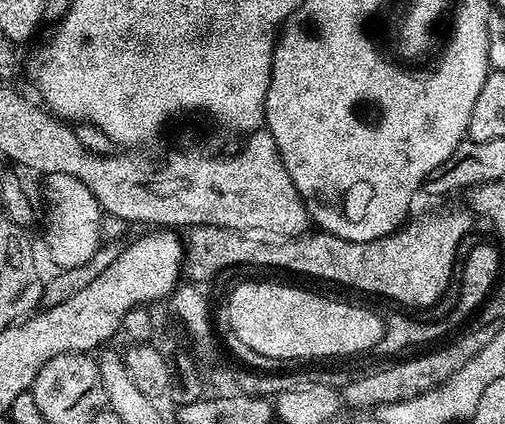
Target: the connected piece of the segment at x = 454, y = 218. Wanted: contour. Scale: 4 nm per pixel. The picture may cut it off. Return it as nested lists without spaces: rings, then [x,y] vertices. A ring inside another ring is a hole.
[[[464,209],[428,213],[417,221],[409,220],[390,236],[373,241],[343,241],[333,233],[323,231],[309,231],[291,239],[255,241],[255,236],[240,233],[237,229],[197,225],[187,230],[188,237],[186,233],[186,273],[192,276],[189,278],[193,282],[205,283],[223,269],[232,269],[235,265],[273,265],[276,269],[289,269],[292,273],[316,277],[317,282],[334,281],[343,288],[345,285],[360,293],[401,301],[400,305],[404,307],[413,305],[416,309],[424,309],[447,291],[451,281],[453,284],[454,270],[458,265],[456,248],[460,240],[474,229],[473,214]]]

